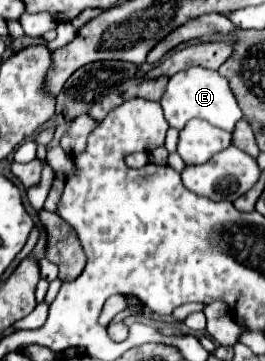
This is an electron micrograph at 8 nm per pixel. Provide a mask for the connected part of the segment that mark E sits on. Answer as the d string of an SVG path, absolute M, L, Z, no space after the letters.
M191 67L191 69L175 73L175 77L169 79L167 91L159 103L165 111L167 123L171 127L175 127L177 131L181 131L187 125L187 121L191 121L191 119L203 119L219 129L227 129L229 133L233 133L237 121L243 119L243 111L229 87L229 81L211 69Z

